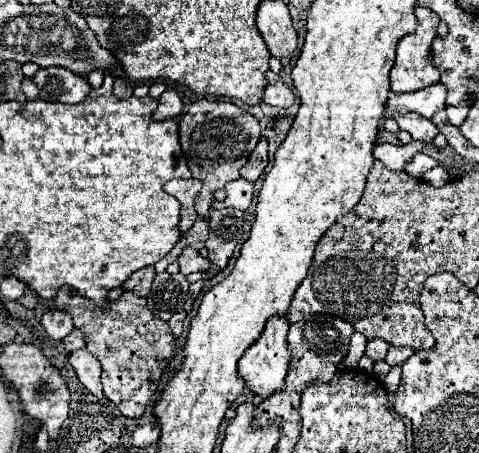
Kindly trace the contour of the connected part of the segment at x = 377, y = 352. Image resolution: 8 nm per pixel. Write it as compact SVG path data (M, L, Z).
M376 338L376 340L368 340L368 344L366 344L366 352L364 352L364 356L368 356L370 360L384 360L384 356L386 356L386 352L388 352L388 342L386 340L380 340L380 338Z

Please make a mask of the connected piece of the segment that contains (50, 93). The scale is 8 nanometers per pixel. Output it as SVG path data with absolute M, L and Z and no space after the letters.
M42 68L32 80L40 90L40 98L46 102L76 104L92 90L84 76L74 76L66 68Z

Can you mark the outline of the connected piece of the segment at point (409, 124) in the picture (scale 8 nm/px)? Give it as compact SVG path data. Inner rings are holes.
M410 112L406 116L396 116L396 122L400 130L406 130L414 140L420 142L432 142L434 136L438 134L438 128L428 118L418 116L416 112Z

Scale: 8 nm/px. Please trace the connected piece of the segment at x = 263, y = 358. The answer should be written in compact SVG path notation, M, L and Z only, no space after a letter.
M272 316L262 332L262 336L244 352L244 356L238 362L238 376L246 382L246 386L260 398L268 398L278 390L284 390L284 378L288 372L290 364L290 352L286 344L286 334L288 334L288 320L286 316Z

